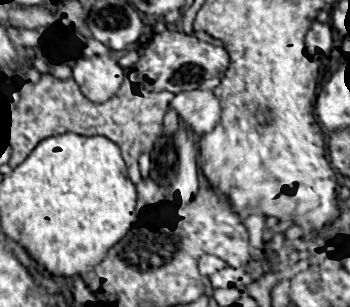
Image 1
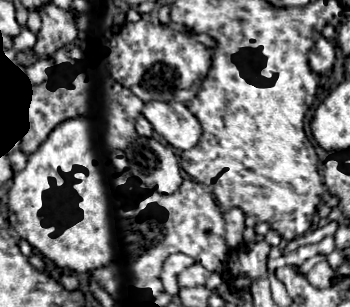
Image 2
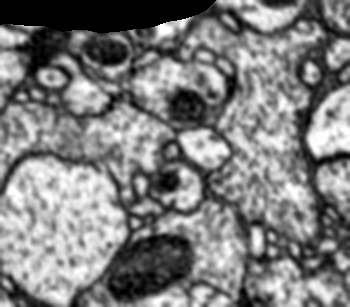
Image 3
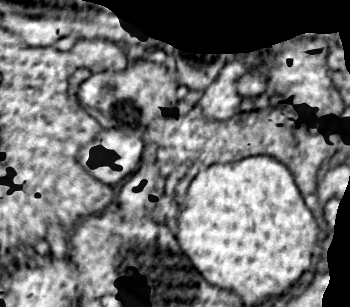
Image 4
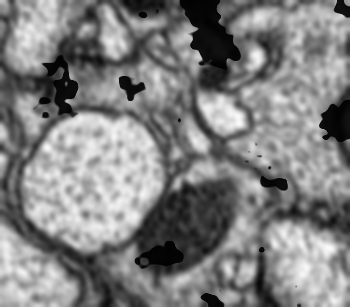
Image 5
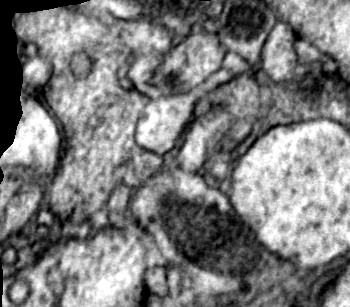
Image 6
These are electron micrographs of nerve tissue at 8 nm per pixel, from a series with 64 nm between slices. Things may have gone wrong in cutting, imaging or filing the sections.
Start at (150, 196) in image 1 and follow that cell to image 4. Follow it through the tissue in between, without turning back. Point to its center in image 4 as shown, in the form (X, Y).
(165, 206)

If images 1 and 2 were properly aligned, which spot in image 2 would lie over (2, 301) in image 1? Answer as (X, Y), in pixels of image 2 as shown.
(3, 295)

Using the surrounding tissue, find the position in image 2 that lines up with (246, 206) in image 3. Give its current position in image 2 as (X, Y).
(224, 186)

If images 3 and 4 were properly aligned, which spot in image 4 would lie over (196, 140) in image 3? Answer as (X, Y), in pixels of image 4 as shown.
(123, 148)

